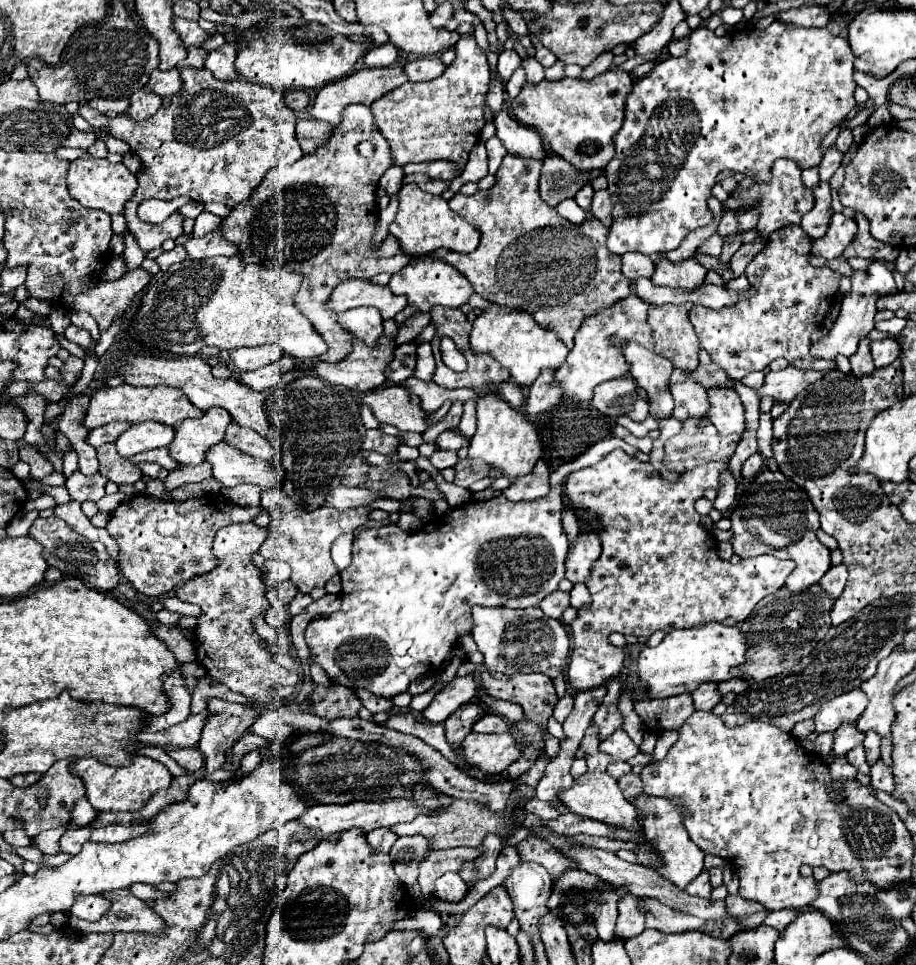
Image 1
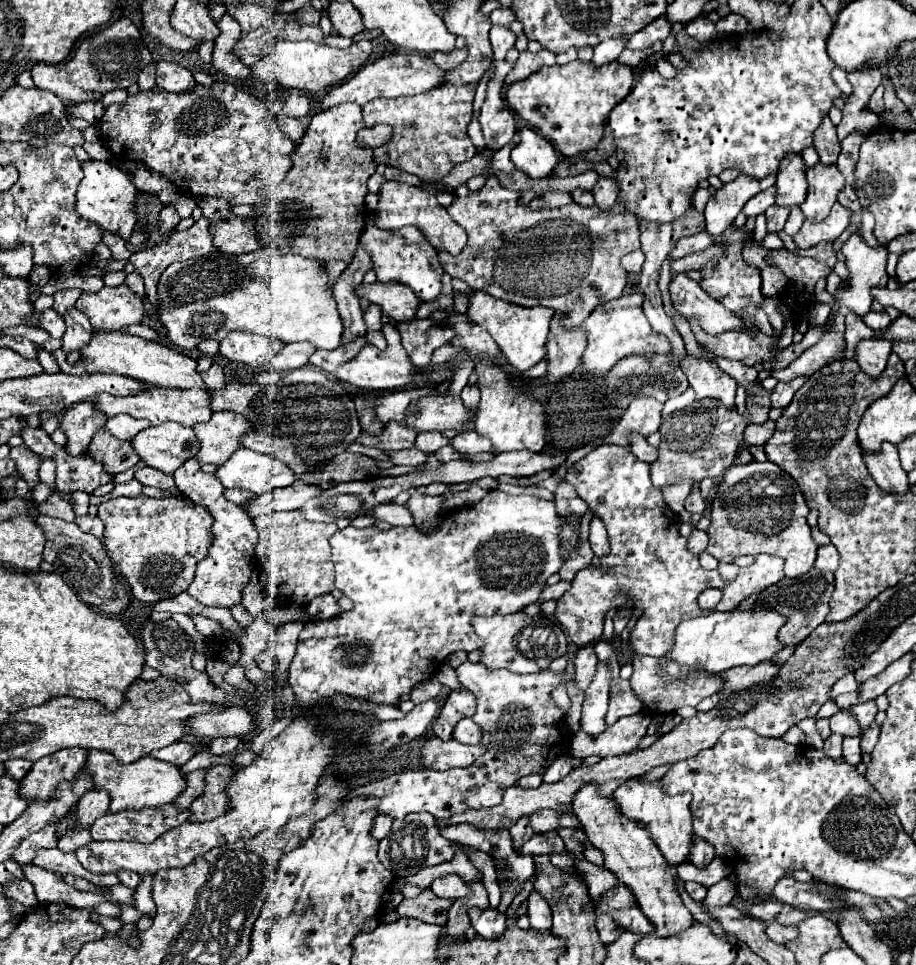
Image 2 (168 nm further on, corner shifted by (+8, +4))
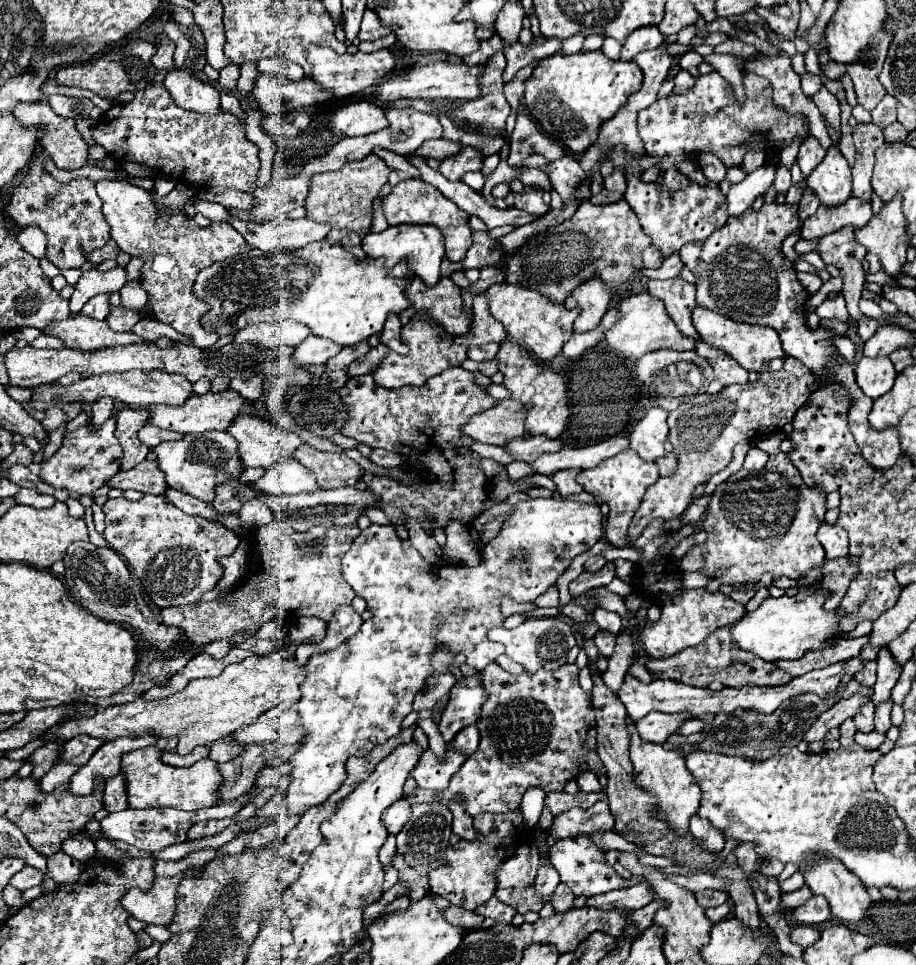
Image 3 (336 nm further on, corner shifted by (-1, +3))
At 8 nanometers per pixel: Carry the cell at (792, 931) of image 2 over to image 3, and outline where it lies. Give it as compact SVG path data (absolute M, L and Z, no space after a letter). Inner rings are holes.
M794 927L792 933L790 933L790 941L798 943L800 947L812 945L818 937L820 937L820 931L814 929L814 927Z

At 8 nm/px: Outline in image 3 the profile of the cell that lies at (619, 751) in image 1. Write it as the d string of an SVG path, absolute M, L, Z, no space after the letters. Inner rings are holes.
M652 711L646 717L636 721L636 729L638 729L638 735L642 737L642 741L664 743L672 733L678 731L678 727L686 720L693 718L696 718L696 716L688 712L667 714Z

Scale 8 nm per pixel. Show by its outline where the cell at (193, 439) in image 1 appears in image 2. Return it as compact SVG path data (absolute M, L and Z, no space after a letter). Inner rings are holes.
M213 412L211 420L193 428L201 440L201 452L195 456L197 462L223 464L237 448L241 448L241 438L255 432L253 424L233 412Z

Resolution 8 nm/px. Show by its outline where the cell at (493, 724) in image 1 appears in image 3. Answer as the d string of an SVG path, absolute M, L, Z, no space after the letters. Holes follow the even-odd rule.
M476 725L464 727L464 729L454 737L452 745L454 745L456 749L460 749L462 753L472 755L472 753L478 749L478 745L480 745L480 731L478 731L478 727L476 727Z

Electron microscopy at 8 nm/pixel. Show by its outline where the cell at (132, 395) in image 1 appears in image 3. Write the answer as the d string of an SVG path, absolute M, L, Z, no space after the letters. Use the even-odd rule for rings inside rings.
M226 389L220 393L208 391L206 395L190 395L190 401L184 401L184 405L176 405L176 407L148 405L146 409L150 409L152 425L186 435L186 433L202 433L202 431L212 431L212 429L224 431L228 427L228 423L242 411L242 403L244 403L244 399L236 391Z

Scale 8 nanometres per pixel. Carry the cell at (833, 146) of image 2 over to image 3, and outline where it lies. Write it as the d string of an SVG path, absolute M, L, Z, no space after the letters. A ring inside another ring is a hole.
M822 87L812 99L814 99L814 103L818 105L820 113L824 113L826 123L828 123L832 129L840 131L840 105L838 105L838 99L836 99L826 87Z

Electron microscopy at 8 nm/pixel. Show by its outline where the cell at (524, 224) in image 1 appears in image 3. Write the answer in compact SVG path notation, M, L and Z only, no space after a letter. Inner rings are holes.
M626 199L610 205L592 205L590 201L584 201L574 217L556 225L556 245L550 245L548 237L532 237L514 253L504 253L488 231L472 231L472 241L474 243L462 261L464 271L496 265L506 273L506 283L536 287L534 291L542 293L552 303L564 303L578 285L596 277L614 291L616 285L630 281L636 271L640 271L640 253L650 245L648 235L642 231L638 217Z

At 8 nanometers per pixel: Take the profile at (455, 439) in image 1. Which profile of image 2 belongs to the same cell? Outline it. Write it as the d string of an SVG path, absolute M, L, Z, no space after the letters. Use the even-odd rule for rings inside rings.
M477 432L457 434L451 440L451 446L461 454L479 454L479 452L493 452L493 446L487 438L481 438Z

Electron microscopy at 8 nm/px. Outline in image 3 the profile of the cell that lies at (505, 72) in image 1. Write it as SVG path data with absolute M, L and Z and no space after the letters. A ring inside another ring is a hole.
M506 3L496 19L496 33L506 41L506 45L518 43L518 35L522 31L524 21L524 9L520 3Z

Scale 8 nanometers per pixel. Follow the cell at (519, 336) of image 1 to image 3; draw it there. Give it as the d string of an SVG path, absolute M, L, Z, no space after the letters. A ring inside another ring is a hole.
M496 283L490 289L486 289L486 299L488 299L488 309L496 321L500 321L508 333L508 339L522 345L528 349L532 357L538 361L552 361L562 345L570 339L572 335L572 323L578 317L578 309L566 309L564 305L552 305L544 295L524 289L518 285L506 285L506 283Z

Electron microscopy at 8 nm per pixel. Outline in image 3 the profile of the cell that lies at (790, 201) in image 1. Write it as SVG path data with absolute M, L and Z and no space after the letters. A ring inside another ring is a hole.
M808 137L800 145L800 151L798 151L798 157L796 157L796 163L802 169L802 175L808 177L814 171L814 165L818 165L824 155L826 155L826 151L820 147L820 143L814 137Z

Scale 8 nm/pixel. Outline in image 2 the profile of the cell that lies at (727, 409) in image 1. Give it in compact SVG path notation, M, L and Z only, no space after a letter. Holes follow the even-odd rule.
M685 354L681 358L681 370L687 374L691 388L697 392L697 398L715 398L727 406L735 404L737 382L725 374L715 362L705 356Z

